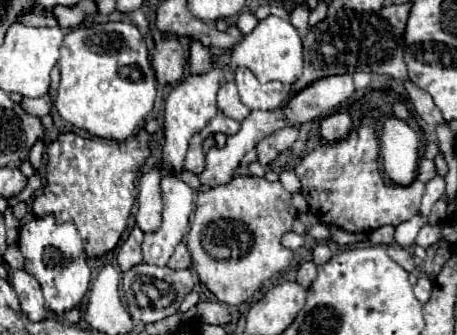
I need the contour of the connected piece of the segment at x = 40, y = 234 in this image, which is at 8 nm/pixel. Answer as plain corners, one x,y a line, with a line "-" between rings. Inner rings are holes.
52,215
48,217
34,217
32,221
28,221
22,229
20,229
20,239
18,239
18,247
24,255
24,269
36,277
36,281
40,283
42,287
42,293
44,293
44,301
46,301
46,309
54,311
54,313
64,313
72,307
76,307
84,293
88,291
90,287
90,267
86,265
86,253
84,253
84,245
82,245
82,239
76,231
76,227
72,223
56,223
-
48,247
54,247
58,253
60,253
60,259
48,267
44,263
44,251

